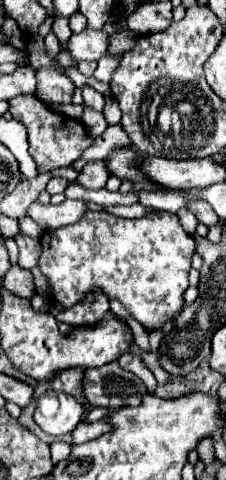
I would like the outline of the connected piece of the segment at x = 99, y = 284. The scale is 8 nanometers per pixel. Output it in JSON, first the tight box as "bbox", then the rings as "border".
{"bbox":[38,211,196,331],"border":[[[88,211],[78,223],[44,231],[40,237],[42,253],[38,259],[38,269],[48,279],[52,287],[52,299],[64,309],[70,309],[86,297],[86,293],[102,291],[108,299],[118,299],[124,309],[148,331],[164,331],[166,323],[172,321],[184,307],[184,291],[188,289],[190,259],[196,251],[196,241],[188,235],[176,213],[152,211],[138,219],[124,219],[104,211]]]}

